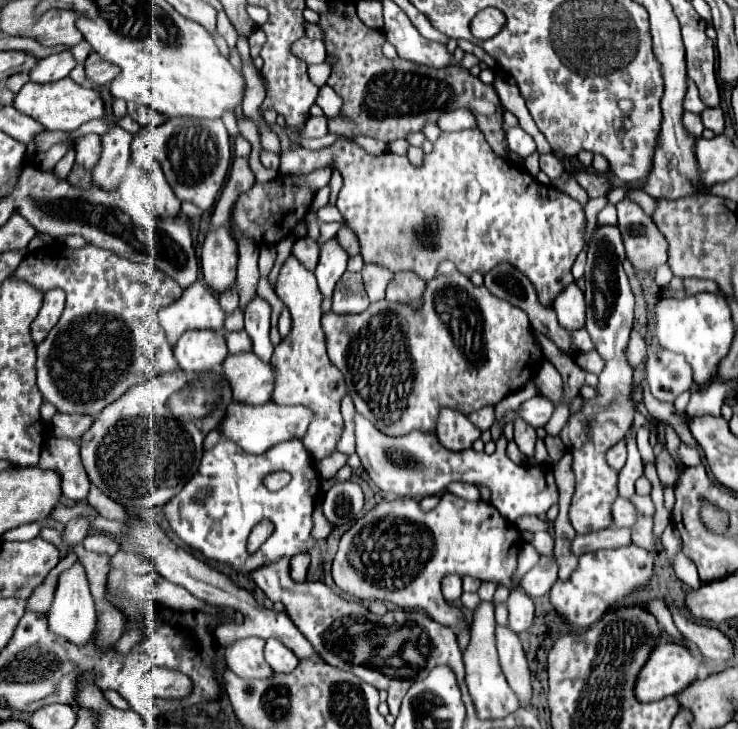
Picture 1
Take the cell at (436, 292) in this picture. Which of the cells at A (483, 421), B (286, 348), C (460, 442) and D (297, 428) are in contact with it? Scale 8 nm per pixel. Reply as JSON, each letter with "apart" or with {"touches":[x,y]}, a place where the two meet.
{"A":{"touches":[481,408]},"B":{"touches":[328,355]},"C":{"touches":[448,408]},"D":"apart"}

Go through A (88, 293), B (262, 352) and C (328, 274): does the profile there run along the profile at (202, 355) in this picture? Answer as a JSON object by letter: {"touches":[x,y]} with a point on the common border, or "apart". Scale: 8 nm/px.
{"A":{"touches":[174,357]},"B":"apart","C":"apart"}

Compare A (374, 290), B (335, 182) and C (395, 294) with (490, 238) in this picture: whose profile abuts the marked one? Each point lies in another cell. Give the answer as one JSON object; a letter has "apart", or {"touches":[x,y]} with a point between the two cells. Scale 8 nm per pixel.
{"A":{"touches":[380,266]},"B":{"touches":[342,182]},"C":{"touches":[411,273]}}

